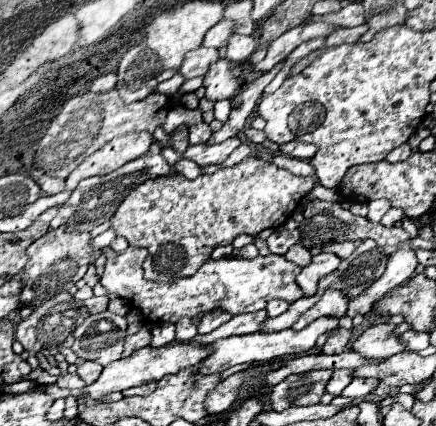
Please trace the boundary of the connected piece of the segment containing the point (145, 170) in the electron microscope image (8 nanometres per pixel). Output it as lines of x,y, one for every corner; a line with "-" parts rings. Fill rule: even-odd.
155,142
147,154
143,154
141,158
123,164
121,168
117,168
115,172
107,174
107,176
95,176
95,178
87,178
83,182
79,182
79,186
73,190
71,198
59,208
57,216
51,220
51,228
59,228
59,226
67,226
69,232
91,232
95,226
107,222
113,218
117,206
121,204
121,200
135,188
139,186
145,178
157,178
157,176
167,176
171,172
169,164
163,160
163,156
159,154
161,144

